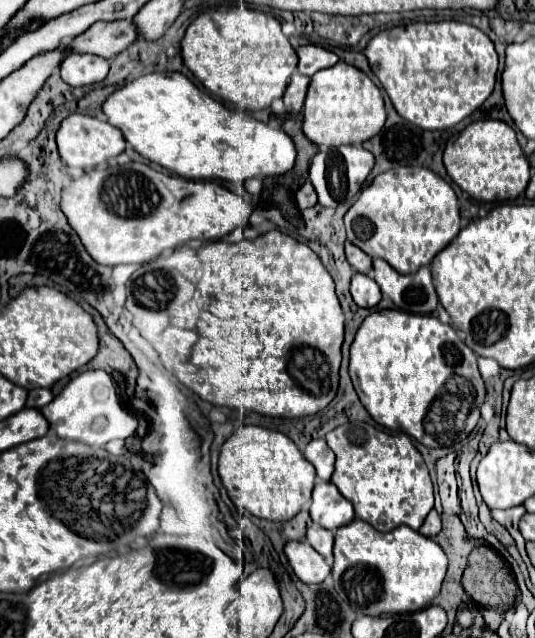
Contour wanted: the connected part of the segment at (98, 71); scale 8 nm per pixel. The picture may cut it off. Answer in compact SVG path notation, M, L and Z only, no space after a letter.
M71 53L61 63L61 79L71 87L99 83L109 73L109 61L99 55Z

